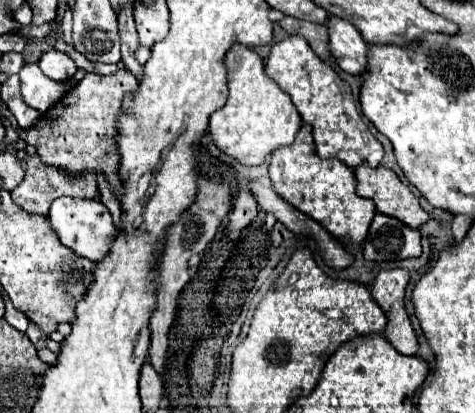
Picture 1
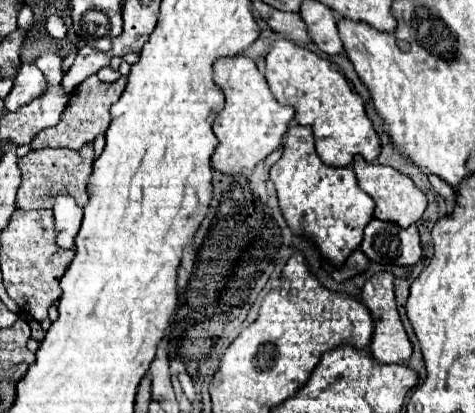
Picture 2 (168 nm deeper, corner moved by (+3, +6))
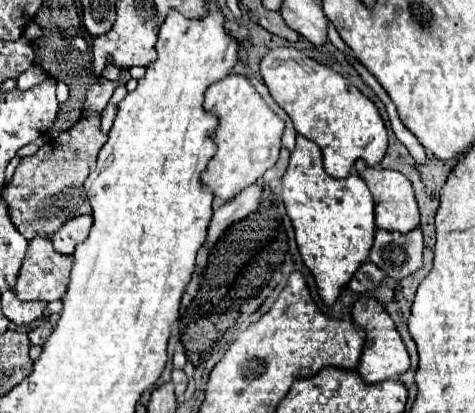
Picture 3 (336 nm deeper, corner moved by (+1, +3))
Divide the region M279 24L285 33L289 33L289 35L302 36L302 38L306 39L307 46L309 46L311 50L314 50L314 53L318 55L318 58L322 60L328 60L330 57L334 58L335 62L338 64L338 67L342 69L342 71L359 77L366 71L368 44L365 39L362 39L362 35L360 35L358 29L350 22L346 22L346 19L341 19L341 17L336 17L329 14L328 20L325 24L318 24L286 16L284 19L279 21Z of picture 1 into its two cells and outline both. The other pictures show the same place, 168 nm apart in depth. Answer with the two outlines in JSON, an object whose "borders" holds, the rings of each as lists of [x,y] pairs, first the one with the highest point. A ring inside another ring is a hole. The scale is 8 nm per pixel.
{"borders":[[[[329,14],[325,22],[328,52],[338,67],[353,76],[366,71],[368,44],[356,27],[346,19]]],[[[286,16],[279,21],[280,27],[289,35],[298,35],[306,39],[307,46],[314,50],[318,58],[328,60],[328,32],[325,24],[311,23]]]]}

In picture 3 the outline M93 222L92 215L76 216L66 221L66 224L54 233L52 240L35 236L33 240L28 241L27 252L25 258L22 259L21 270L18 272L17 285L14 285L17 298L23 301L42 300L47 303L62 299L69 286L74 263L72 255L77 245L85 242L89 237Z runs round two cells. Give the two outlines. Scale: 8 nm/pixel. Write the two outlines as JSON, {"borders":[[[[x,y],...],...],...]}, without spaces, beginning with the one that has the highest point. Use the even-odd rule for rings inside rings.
{"borders":[[[[89,214],[76,216],[66,221],[66,224],[62,225],[52,238],[56,252],[67,256],[74,255],[77,245],[85,242],[89,237],[93,222],[93,217]]],[[[35,236],[28,241],[25,258],[22,259],[21,270],[18,272],[17,285],[14,292],[23,301],[42,300],[51,302],[62,299],[67,293],[74,258],[56,252],[52,240]]]]}

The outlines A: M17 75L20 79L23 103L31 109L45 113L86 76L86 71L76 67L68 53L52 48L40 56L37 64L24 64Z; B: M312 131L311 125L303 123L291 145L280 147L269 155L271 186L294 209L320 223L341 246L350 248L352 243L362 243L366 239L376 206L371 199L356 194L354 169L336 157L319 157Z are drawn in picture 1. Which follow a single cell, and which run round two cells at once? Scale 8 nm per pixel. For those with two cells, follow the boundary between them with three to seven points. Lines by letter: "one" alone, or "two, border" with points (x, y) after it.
A: two, border (37, 63), (39, 68), (49, 78), (57, 80), (68, 79), (78, 68)
B: one

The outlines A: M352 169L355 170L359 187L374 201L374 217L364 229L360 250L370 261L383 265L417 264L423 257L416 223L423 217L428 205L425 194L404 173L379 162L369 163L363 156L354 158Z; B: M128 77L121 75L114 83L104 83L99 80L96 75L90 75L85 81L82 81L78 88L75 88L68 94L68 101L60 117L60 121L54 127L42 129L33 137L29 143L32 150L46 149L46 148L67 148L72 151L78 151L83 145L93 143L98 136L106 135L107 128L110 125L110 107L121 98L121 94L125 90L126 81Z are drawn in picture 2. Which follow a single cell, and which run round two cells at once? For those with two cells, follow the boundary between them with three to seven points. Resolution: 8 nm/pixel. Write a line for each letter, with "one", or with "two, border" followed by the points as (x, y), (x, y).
A: two, border (374, 217), (377, 216), (383, 220), (390, 220), (401, 227), (410, 224), (415, 225)
B: one

